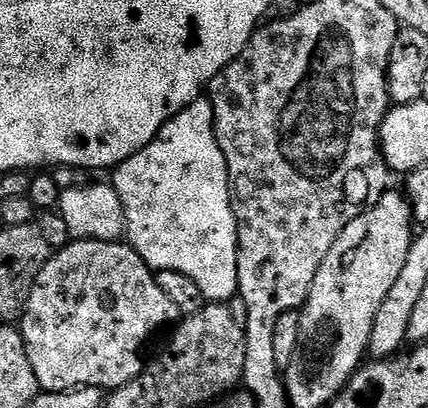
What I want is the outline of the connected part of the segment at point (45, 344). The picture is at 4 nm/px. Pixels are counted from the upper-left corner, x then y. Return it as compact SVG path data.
M71 240L56 252L53 260L49 260L49 264L45 264L45 268L41 268L41 272L33 284L33 292L27 301L27 310L21 319L21 329L23 339L27 345L27 351L29 352L29 364L33 364L33 372L37 372L37 384L40 391L65 392L78 386L95 386L99 390L110 392L121 388L125 384L129 384L143 372L145 358L139 355L139 349L146 344L147 337L154 330L161 329L166 322L172 321L171 323L174 323L179 317L179 309L165 297L165 292L161 292L151 267L145 264L145 260L141 260L138 252L126 241L102 242L101 240L85 240L80 242Z

